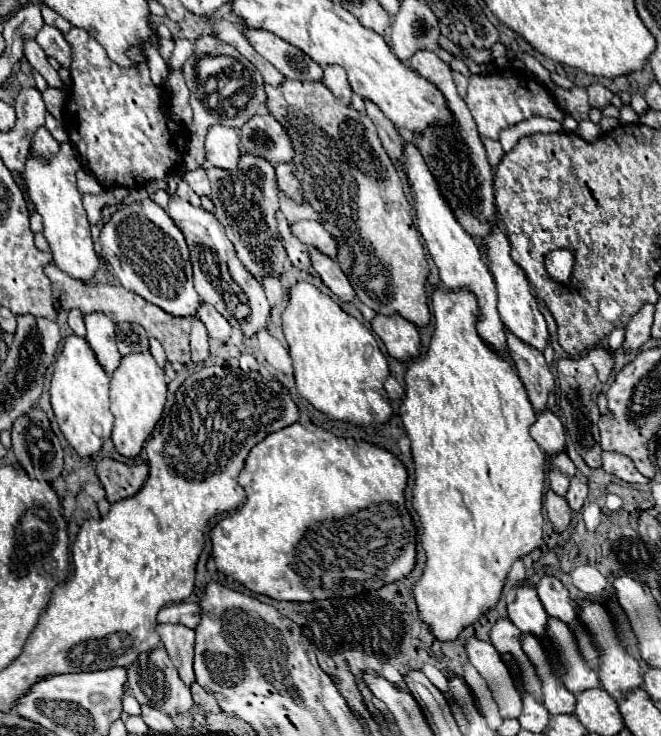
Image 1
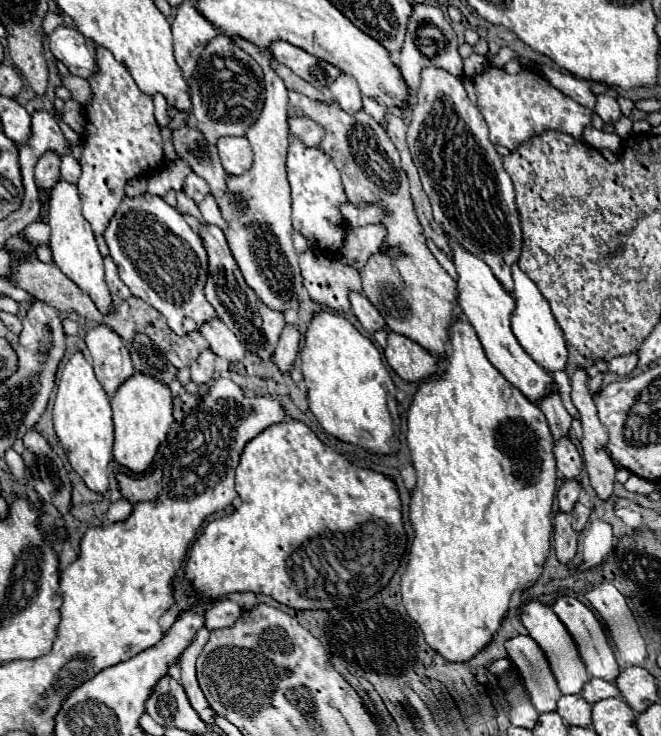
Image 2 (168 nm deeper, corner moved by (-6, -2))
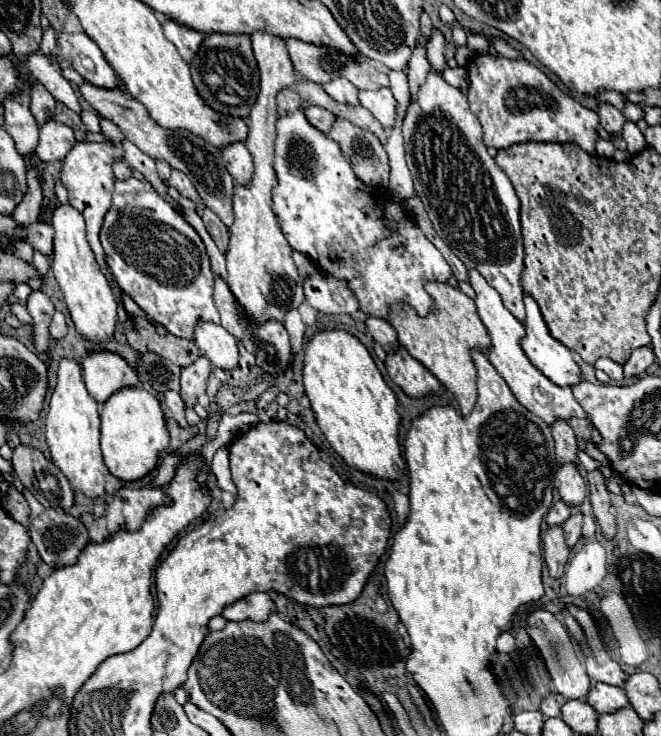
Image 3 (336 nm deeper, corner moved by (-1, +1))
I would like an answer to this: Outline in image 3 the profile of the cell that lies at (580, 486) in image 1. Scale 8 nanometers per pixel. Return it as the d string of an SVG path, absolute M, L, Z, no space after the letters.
M575 510L563 524L563 530L565 530L565 538L567 538L567 544L569 546L575 546L577 540L581 538L581 524L583 524L583 514L579 510Z

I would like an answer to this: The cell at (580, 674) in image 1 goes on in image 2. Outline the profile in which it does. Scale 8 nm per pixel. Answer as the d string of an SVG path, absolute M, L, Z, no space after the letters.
M590 679L586 683L586 687L582 689L582 697L588 703L596 703L596 701L602 701L608 697L620 697L620 691L614 683L608 683L604 679Z

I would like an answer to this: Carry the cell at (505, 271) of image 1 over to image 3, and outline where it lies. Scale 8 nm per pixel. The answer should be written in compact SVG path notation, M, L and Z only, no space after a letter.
M525 294L525 296L523 296L523 302L525 302L525 308L527 308L527 318L525 318L525 322L523 322L525 336L521 338L521 348L523 348L523 352L527 354L527 358L531 360L531 364L533 364L537 370L541 370L551 382L555 382L555 384L559 384L559 386L575 386L575 384L581 380L581 376L579 376L579 366L577 366L577 362L573 360L573 352L571 352L567 346L563 346L559 340L555 340L555 338L551 336L551 332L549 332L545 320L543 320L543 316L541 316L541 310L539 310L535 298L529 296L529 294Z

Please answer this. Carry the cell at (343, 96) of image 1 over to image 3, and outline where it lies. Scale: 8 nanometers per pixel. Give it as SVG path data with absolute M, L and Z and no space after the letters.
M335 78L335 80L327 82L323 88L333 100L337 100L341 104L349 104L349 106L357 106L359 104L357 88L347 78Z

